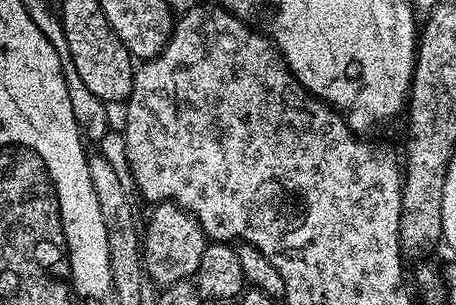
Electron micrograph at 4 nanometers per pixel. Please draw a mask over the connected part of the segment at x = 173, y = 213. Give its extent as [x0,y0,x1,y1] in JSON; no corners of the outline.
[142,201,206,287]

